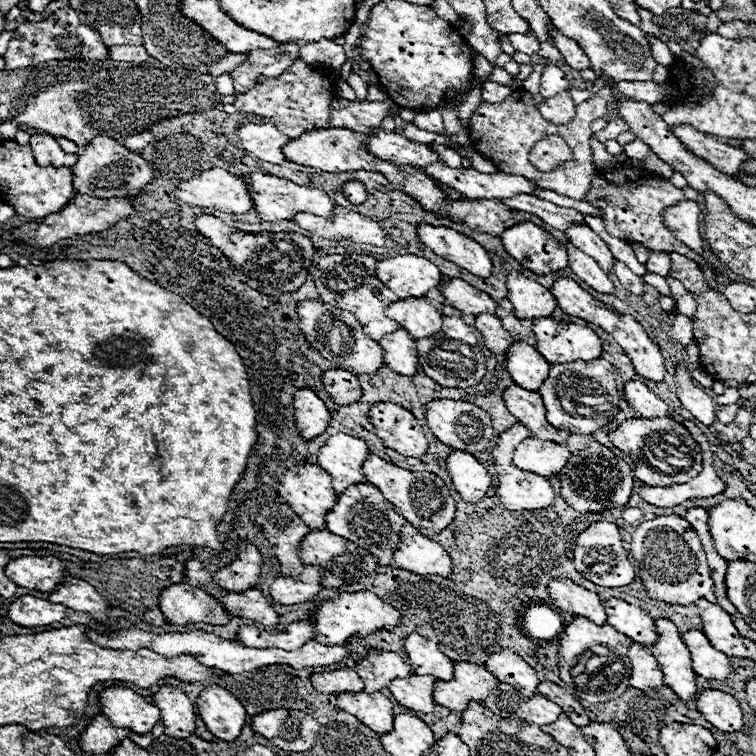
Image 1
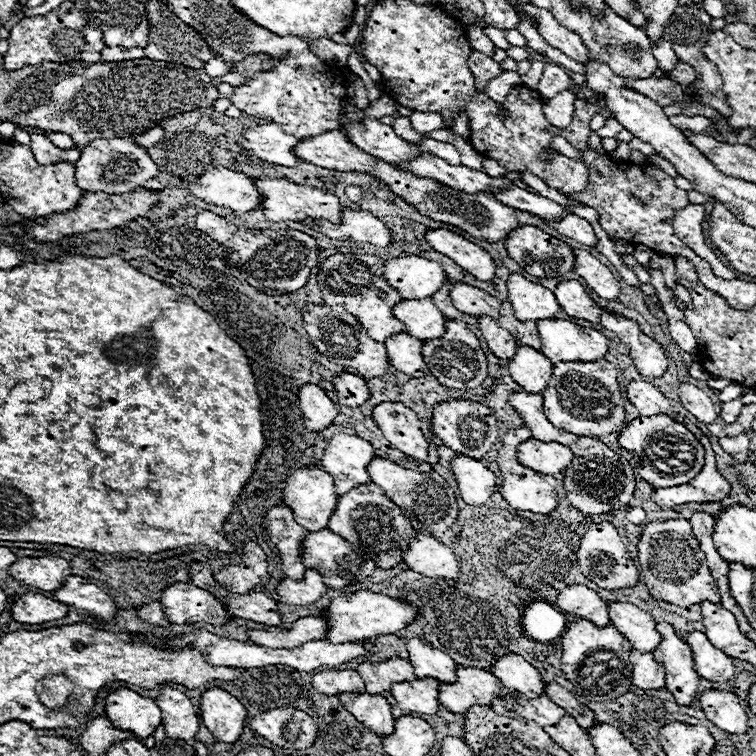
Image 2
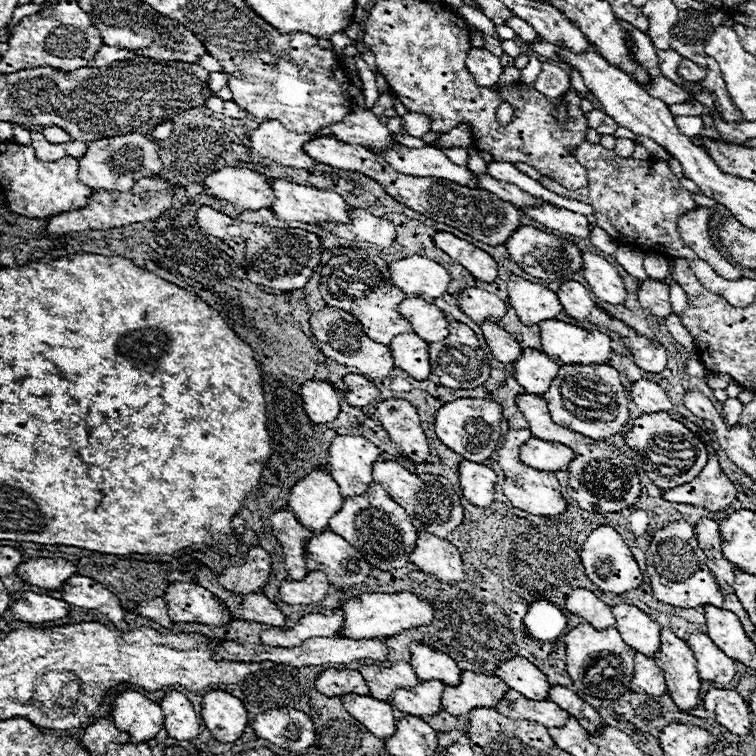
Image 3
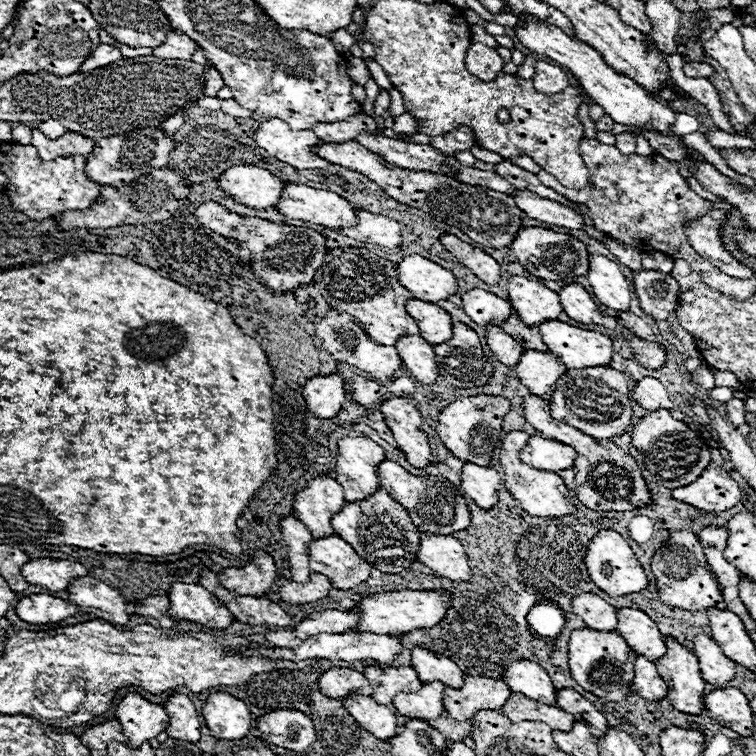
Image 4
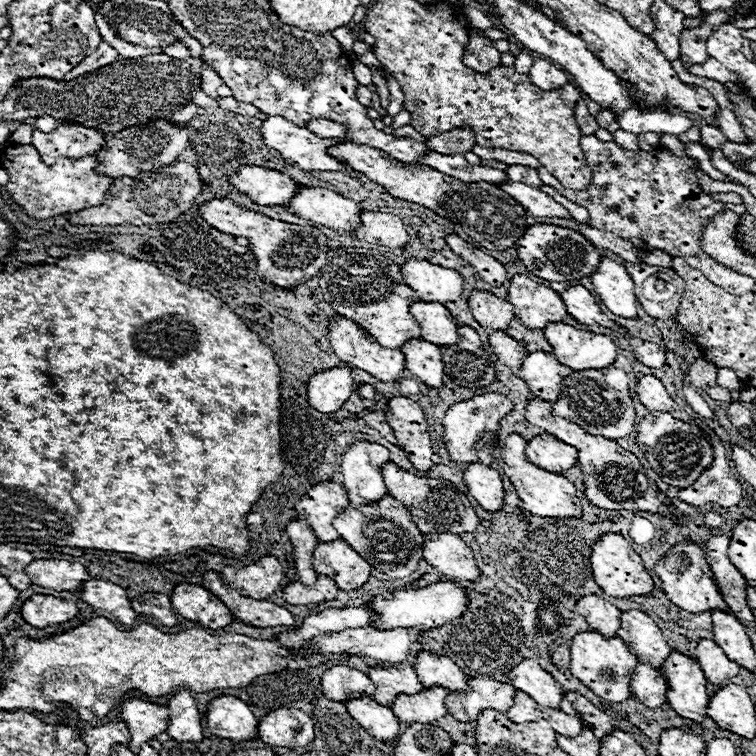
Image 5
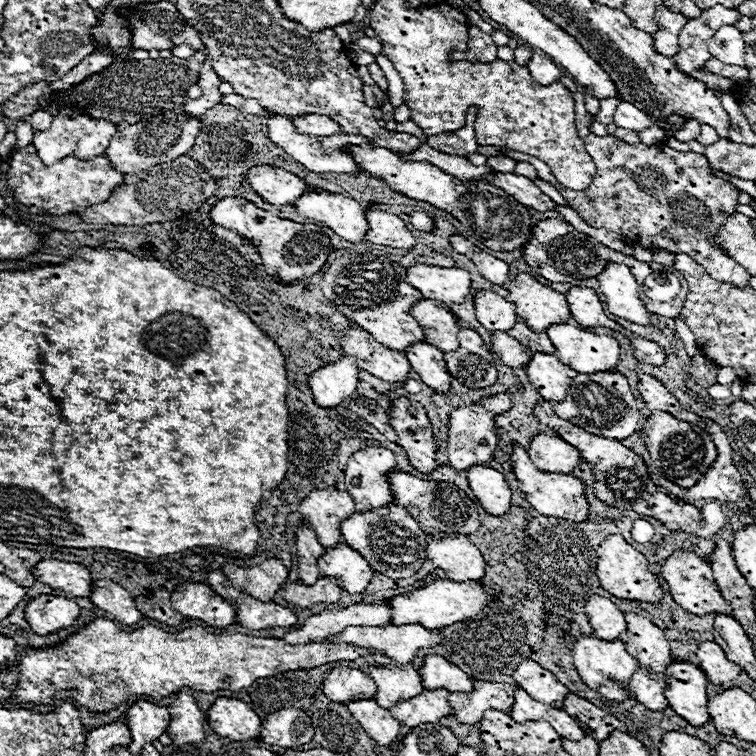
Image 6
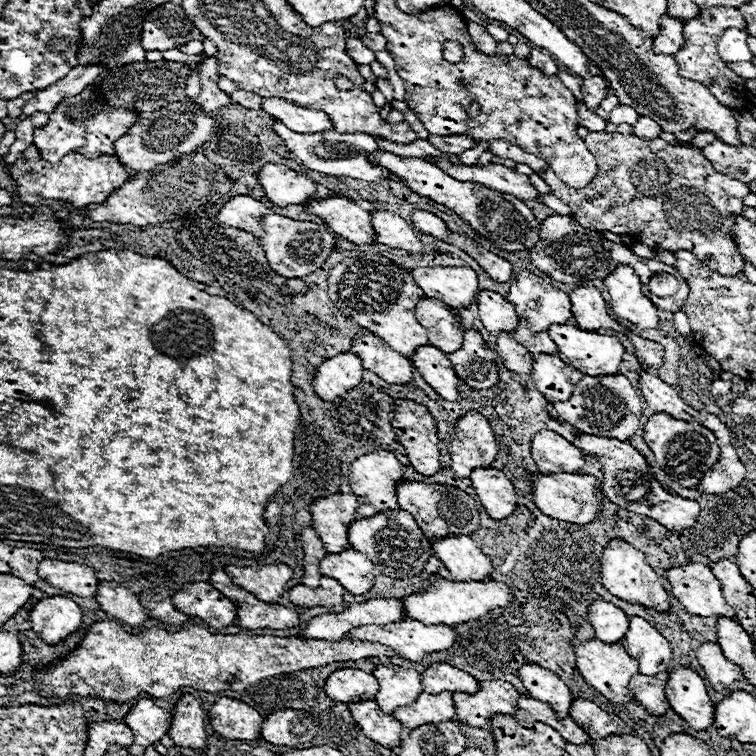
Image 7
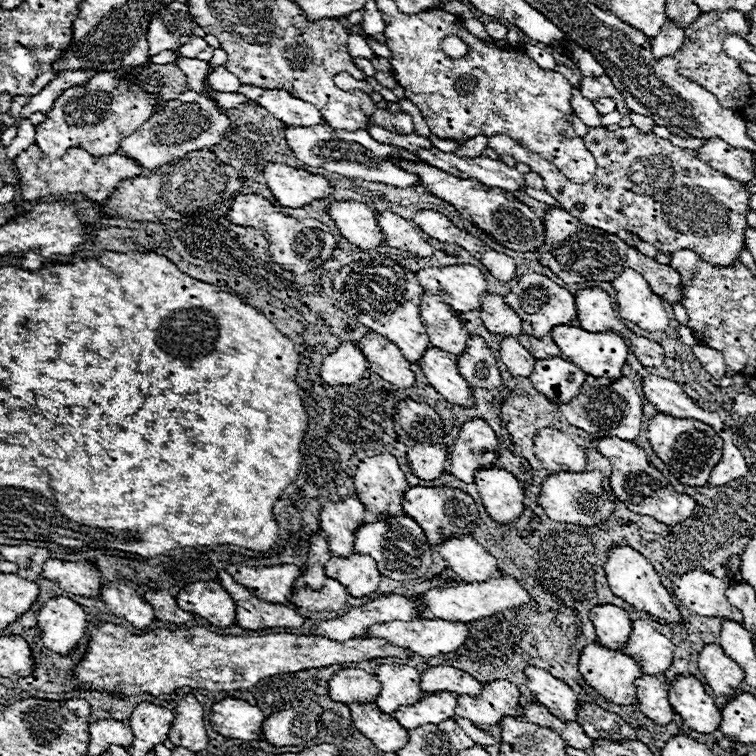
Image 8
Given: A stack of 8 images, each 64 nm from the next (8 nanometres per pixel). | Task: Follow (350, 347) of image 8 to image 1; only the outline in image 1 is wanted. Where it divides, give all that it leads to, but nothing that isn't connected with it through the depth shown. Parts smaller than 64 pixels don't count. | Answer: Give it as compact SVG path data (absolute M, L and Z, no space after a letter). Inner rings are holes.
M298 390L294 394L294 418L296 428L304 440L320 436L332 420L330 410L312 390Z

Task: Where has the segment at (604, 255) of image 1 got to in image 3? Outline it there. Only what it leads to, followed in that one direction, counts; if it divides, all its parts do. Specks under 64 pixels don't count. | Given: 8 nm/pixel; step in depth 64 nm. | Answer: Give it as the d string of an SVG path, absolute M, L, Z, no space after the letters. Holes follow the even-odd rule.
M544 206L544 208L528 208L524 210L532 220L552 228L552 230L558 230L562 234L568 234L568 236L578 236L578 238L584 238L588 240L590 238L590 224L586 220L586 216L582 214L576 214L576 212L570 212L570 210L564 210L564 208L556 208L556 206Z

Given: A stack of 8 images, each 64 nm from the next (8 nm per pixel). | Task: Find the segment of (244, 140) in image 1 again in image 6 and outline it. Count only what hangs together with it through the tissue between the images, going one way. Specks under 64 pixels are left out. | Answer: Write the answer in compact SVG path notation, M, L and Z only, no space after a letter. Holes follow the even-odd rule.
M270 116L268 118L268 138L284 148L286 154L290 154L296 162L300 162L304 168L308 168L310 172L338 172L338 174L354 174L360 172L360 168L354 168L354 160L350 160L350 156L342 156L342 152L338 152L338 148L346 146L346 144L354 144L354 146L362 146L366 144L366 140L362 140L360 136L328 136L328 138L316 138L316 136L308 136L308 134L300 134L296 132L294 124L282 116Z

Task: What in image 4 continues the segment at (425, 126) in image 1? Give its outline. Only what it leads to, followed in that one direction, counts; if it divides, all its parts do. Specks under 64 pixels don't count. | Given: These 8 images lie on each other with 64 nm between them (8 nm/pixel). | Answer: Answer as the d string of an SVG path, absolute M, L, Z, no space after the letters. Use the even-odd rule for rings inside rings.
M408 112L396 117L396 124L394 124L395 132L406 132L406 134L414 134L418 132L418 122L414 116L410 116Z

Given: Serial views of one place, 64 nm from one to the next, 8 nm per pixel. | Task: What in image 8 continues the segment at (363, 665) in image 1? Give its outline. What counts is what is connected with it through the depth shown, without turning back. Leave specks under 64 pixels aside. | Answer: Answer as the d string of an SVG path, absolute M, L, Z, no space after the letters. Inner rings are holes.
M382 664L376 668L376 678L382 690L376 698L378 708L386 714L394 714L398 706L410 706L420 700L420 672L412 666Z

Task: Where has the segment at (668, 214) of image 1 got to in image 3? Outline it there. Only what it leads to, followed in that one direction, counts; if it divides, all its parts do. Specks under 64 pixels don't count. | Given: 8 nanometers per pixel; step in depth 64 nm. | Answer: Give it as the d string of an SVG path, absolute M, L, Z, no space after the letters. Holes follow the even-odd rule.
M698 206L696 210L690 210L686 214L682 214L678 218L678 232L682 236L682 240L702 258L706 260L714 272L718 272L718 276L728 278L728 280L738 280L742 278L742 272L732 266L712 244L710 236L708 236L708 222L710 222L712 210Z

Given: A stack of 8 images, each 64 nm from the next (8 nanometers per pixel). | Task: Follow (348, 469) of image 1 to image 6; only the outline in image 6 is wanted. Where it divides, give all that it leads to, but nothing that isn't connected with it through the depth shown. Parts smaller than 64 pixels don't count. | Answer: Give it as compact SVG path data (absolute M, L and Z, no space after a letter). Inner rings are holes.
M382 446L360 448L350 456L344 480L348 494L354 498L356 512L366 512L366 508L378 508L378 504L394 500L386 482L390 468L396 468L394 452Z

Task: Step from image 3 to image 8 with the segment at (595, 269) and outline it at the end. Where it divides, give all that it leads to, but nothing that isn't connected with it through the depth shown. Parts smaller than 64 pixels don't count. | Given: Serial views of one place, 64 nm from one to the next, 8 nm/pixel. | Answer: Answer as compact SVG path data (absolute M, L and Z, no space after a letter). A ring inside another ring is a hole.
M624 268L610 284L616 292L616 312L618 312L620 318L626 318L626 320L634 322L648 332L664 332L666 330L668 314L664 312L664 302L650 292L648 282L642 278L642 274L638 274L632 268Z

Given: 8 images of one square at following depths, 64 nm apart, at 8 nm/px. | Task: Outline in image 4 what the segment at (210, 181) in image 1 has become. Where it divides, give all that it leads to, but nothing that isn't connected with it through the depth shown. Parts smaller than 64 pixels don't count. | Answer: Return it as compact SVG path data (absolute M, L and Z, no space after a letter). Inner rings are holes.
M232 166L218 178L220 188L248 208L276 206L284 182L256 166Z

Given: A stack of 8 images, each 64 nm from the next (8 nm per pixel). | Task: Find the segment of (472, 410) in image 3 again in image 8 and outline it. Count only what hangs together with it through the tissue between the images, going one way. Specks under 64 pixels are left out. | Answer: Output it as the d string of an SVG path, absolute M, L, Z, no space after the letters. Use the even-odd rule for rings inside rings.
M480 418L466 420L450 452L450 474L462 482L472 482L474 472L494 466L498 460L498 438Z

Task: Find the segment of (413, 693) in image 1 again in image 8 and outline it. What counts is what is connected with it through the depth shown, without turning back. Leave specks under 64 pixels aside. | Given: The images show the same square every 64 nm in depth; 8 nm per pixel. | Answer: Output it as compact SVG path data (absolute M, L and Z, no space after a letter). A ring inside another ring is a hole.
M422 692L420 700L412 706L400 706L394 712L394 718L406 728L414 730L422 724L440 724L442 720L454 718L456 696L452 692Z

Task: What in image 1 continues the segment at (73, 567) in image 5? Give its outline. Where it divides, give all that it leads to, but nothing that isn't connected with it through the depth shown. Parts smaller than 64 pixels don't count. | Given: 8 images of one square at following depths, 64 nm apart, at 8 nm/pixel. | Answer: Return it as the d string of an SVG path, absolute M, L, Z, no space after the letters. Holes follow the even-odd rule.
M20 556L16 560L10 560L4 570L6 576L18 586L40 592L50 592L66 576L62 562L52 556Z

